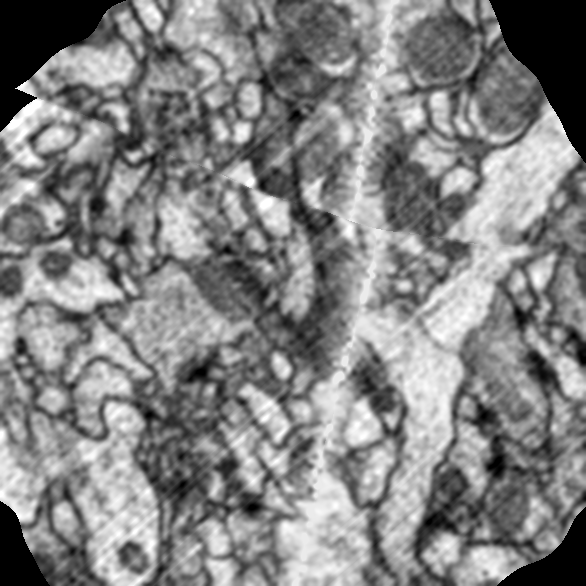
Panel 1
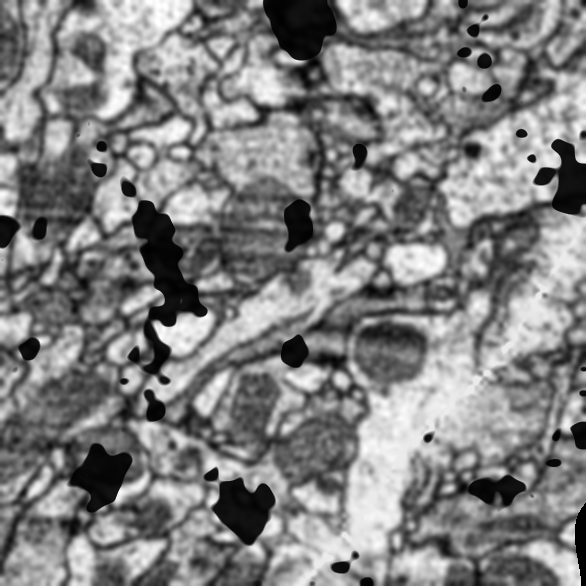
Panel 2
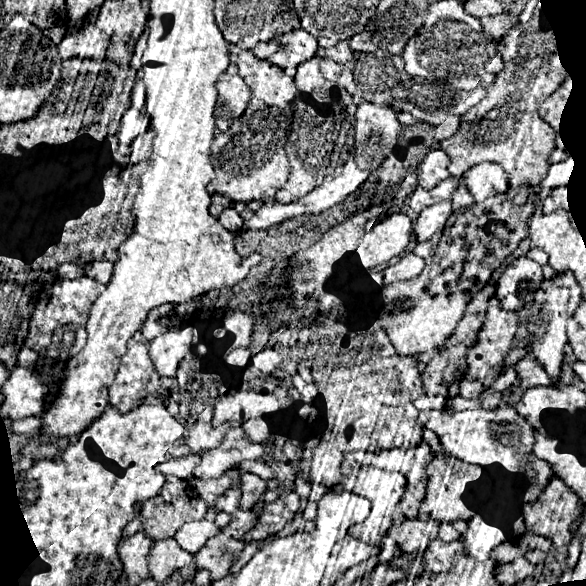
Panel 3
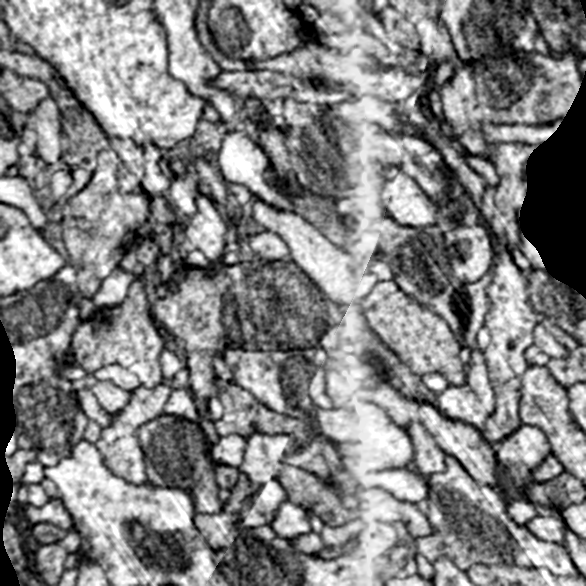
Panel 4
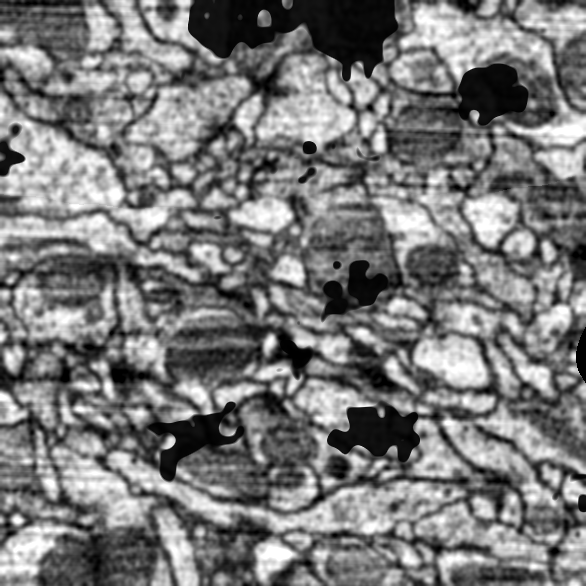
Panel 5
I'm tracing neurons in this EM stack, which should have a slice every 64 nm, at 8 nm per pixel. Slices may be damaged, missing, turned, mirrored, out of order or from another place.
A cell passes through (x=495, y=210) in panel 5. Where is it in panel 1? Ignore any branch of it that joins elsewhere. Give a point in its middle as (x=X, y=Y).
(x=107, y=215)

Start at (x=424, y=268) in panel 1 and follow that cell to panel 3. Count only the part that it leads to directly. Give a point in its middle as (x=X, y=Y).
(x=220, y=201)

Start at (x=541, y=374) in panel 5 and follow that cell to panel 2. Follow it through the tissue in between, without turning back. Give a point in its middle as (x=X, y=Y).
(x=143, y=296)

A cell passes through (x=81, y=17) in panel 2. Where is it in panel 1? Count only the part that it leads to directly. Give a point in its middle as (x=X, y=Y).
(x=53, y=272)

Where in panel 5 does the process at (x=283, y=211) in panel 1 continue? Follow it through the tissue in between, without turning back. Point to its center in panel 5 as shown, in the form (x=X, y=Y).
(x=459, y=361)

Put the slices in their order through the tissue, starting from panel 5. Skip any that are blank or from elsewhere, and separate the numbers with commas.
5, 4, 2, 3, 1

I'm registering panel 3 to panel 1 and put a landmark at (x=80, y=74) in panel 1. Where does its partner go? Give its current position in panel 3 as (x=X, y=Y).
(x=579, y=263)

